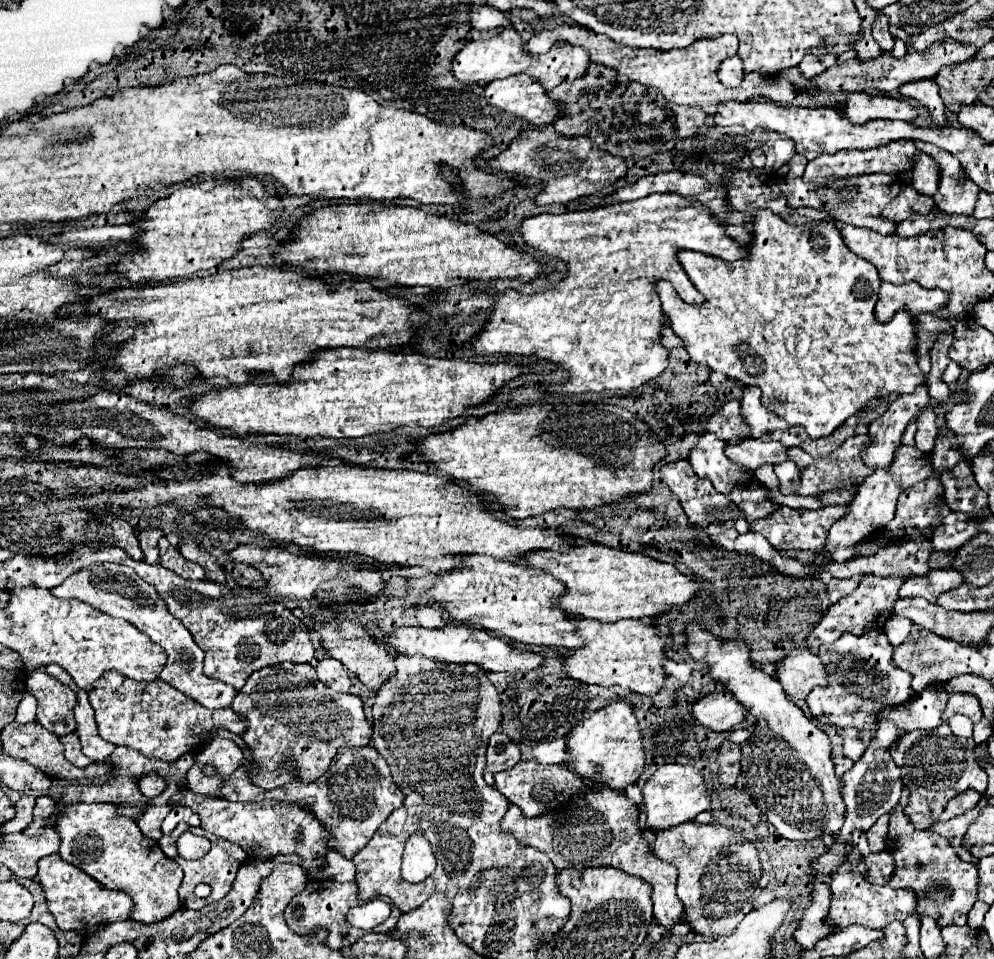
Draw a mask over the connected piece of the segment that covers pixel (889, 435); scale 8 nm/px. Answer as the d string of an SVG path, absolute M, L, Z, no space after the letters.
M924 384L912 394L898 396L892 402L892 406L886 410L886 414L882 414L874 424L870 424L872 444L862 450L862 458L866 466L888 468L892 464L894 452L900 446L900 438L902 432L906 430L906 424L926 408L928 400L930 396Z

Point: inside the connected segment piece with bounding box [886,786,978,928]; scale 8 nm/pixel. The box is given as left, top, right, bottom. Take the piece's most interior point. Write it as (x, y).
(926, 863)

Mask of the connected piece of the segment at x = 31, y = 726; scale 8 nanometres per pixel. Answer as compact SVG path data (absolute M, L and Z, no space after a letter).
M12 722L2 730L2 750L4 754L12 756L12 758L20 758L26 760L28 764L38 766L38 770L52 774L58 780L66 780L66 782L84 782L84 780L94 780L98 776L108 776L112 772L112 760L104 760L104 762L92 762L88 768L76 768L74 764L70 764L64 756L64 748L60 738L54 732L48 732L46 728L42 728L38 722L28 722L28 724L18 724Z

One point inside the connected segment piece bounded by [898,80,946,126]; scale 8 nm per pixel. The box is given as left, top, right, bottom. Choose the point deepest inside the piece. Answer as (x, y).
(926, 92)

